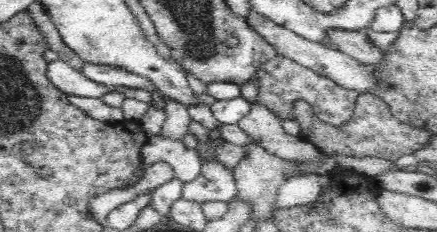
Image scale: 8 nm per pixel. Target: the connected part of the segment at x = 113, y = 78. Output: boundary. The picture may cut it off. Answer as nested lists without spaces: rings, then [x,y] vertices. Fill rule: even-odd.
[[[83,63],[82,74],[99,85],[105,87],[122,89],[135,88],[149,91],[153,95],[153,104],[155,108],[166,108],[166,103],[161,98],[161,92],[154,83],[148,79],[129,73],[120,67],[111,67],[110,65],[93,65],[92,63]]]

